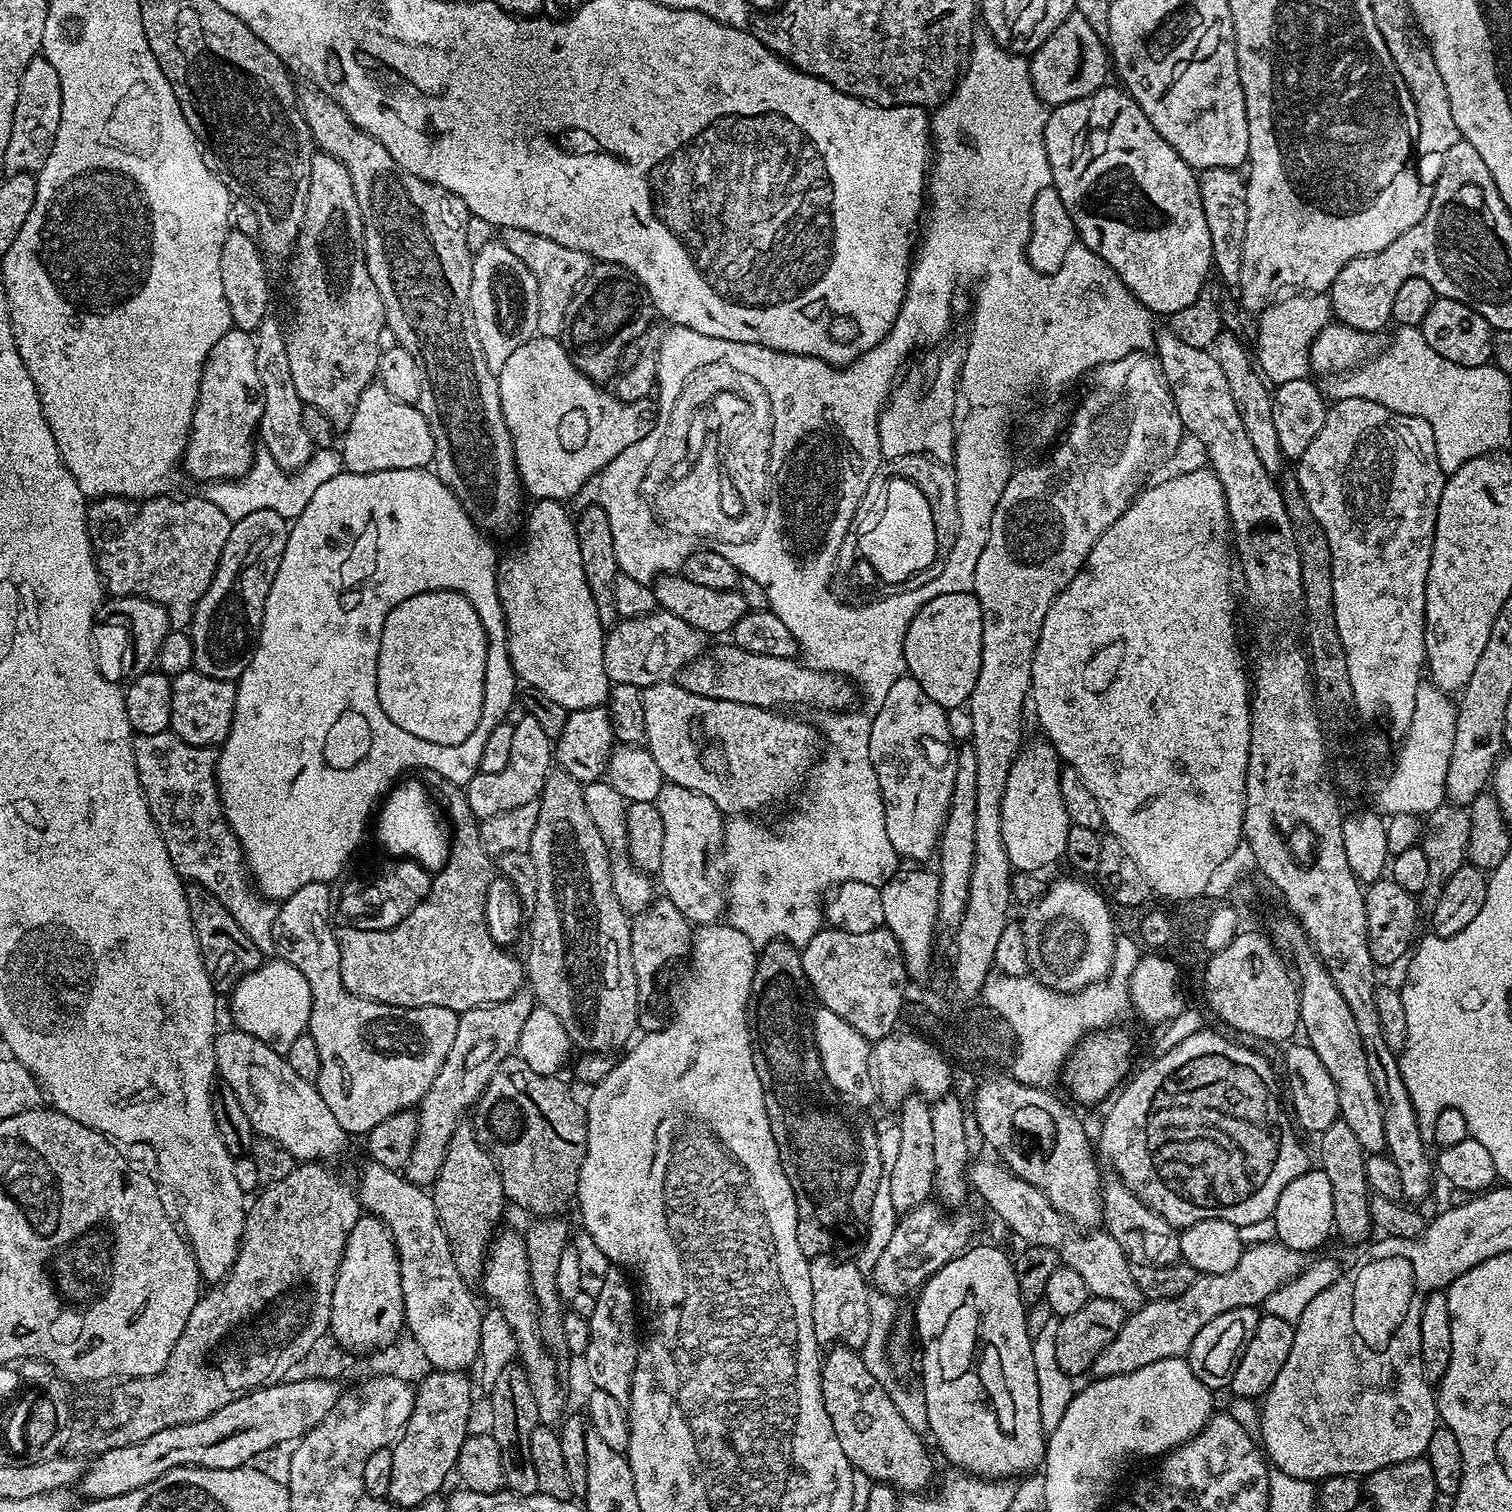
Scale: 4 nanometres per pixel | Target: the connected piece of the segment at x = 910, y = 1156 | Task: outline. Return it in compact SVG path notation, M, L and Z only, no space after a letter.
M919 1094L906 1097L898 1108L898 1112L900 1112L898 1127L901 1137L899 1140L899 1153L893 1170L886 1176L889 1198L897 1214L908 1213L929 1203L934 1192L935 1170L931 1110L932 1104Z

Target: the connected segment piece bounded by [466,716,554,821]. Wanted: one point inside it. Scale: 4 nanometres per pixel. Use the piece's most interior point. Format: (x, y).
(521, 781)

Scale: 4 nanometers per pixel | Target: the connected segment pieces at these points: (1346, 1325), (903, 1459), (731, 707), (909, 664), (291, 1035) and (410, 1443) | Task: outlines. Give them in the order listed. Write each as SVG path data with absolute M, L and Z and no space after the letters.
M1385 1235L1377 1244L1372 1244L1366 1253L1370 1256L1380 1256L1380 1260L1388 1260L1388 1264L1384 1264L1378 1269L1373 1264L1358 1266L1353 1263L1349 1267L1349 1272L1347 1269L1329 1288L1322 1289L1312 1299L1310 1306L1306 1306L1306 1310L1300 1315L1300 1319L1295 1321L1294 1327L1296 1333L1294 1334L1294 1346L1290 1350L1290 1358L1286 1358L1282 1370L1278 1370L1278 1378L1274 1378L1270 1390L1264 1393L1262 1397L1264 1409L1261 1407L1258 1412L1258 1425L1260 1424L1260 1436L1258 1434L1259 1443L1262 1445L1271 1467L1275 1471L1284 1472L1287 1476L1293 1476L1302 1482L1308 1482L1308 1480L1323 1482L1329 1476L1364 1478L1367 1477L1368 1473L1388 1468L1392 1464L1401 1464L1407 1460L1419 1460L1427 1453L1428 1447L1430 1446L1430 1434L1434 1434L1434 1430L1438 1427L1438 1409L1436 1407L1434 1388L1433 1385L1425 1380L1422 1374L1420 1311L1422 1310L1424 1301L1420 1298L1410 1301L1408 1309L1405 1310L1404 1317L1401 1318L1400 1325L1397 1328L1395 1328L1396 1316L1392 1312L1378 1317L1377 1320L1364 1320L1364 1308L1372 1307L1376 1312L1384 1312L1388 1308L1388 1292L1386 1289L1380 1288L1380 1276L1384 1276L1384 1280L1388 1284L1394 1283L1396 1276L1398 1276L1398 1269L1392 1265L1392 1235Z
M836 1346L831 1349L832 1352L823 1357L822 1363L820 1365L820 1385L822 1386L822 1392L819 1394L822 1398L822 1402L826 1406L826 1414L830 1414L830 1422L834 1425L834 1434L838 1438L838 1442L842 1446L842 1451L845 1452L846 1458L851 1462L853 1469L861 1477L869 1476L869 1481L879 1482L882 1484L890 1484L893 1488L899 1490L904 1494L920 1494L925 1491L924 1488L932 1480L932 1460L928 1457L928 1448L923 1444L920 1439L922 1439L921 1433L916 1432L911 1428L910 1424L906 1422L906 1419L902 1418L902 1414L899 1413L898 1406L895 1405L892 1400L892 1393L883 1383L881 1383L878 1378L870 1374L870 1370L866 1368L863 1364L863 1358L859 1351L853 1348L846 1348L843 1346Z
M676 682L652 684L642 691L642 710L646 710L644 740L665 781L698 794L706 794L722 814L729 817L756 814L759 808L783 798L796 788L796 783L811 773L822 752L822 737L815 727L800 720L787 720L770 708L746 706L690 694Z
M975 592L938 594L914 614L904 639L904 666L938 706L953 710L967 705L982 666L982 606Z
M265 959L255 972L247 972L241 980L236 981L230 996L232 996L232 1020L236 1023L233 1025L241 1032L264 1040L281 1054L288 1053L294 1038L307 1033L312 1009L310 982L302 978L302 970L290 966L285 960Z
M429 1371L429 1376L416 1391L416 1405L410 1414L408 1424L392 1448L394 1454L394 1471L390 1474L390 1490L387 1494L389 1501L393 1500L398 1507L411 1510L414 1506L424 1504L433 1499L436 1492L448 1480L448 1475L456 1472L458 1454L462 1450L462 1442L470 1434L468 1423L472 1420L472 1384L464 1372Z

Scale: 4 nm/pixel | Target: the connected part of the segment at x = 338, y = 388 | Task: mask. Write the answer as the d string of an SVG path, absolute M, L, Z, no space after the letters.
M323 150L317 151L312 157L308 197L304 203L304 223L295 240L296 257L288 264L292 308L296 311L292 316L292 325L286 328L290 374L294 374L294 390L298 390L301 402L309 409L317 408L332 423L336 434L342 434L350 426L350 418L354 418L362 390L366 390L366 386L377 379L376 367L381 354L378 334L386 321L382 294L378 294L378 286L374 286L366 262L364 223L348 168Z

